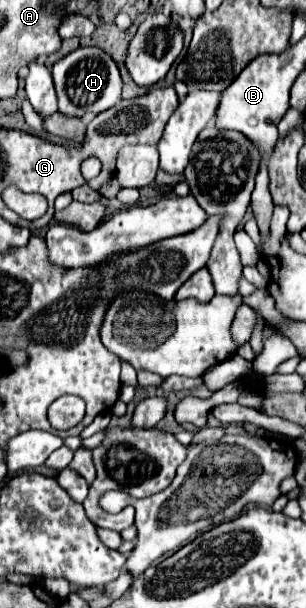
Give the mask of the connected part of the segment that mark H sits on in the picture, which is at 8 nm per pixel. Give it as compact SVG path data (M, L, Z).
M80 47L64 59L60 59L58 63L54 63L52 79L58 97L58 113L68 117L84 117L86 113L98 115L120 101L120 71L112 57L98 47Z

